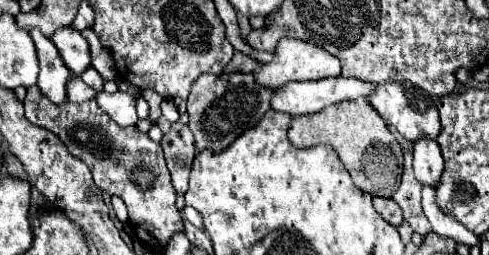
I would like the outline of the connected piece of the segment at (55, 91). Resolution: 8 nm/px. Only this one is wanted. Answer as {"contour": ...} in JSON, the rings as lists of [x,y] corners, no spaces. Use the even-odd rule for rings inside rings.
{"contour":[[[30,30],[30,36],[36,44],[36,52],[40,54],[40,76],[38,76],[38,86],[40,90],[54,102],[54,104],[64,104],[68,100],[68,82],[72,80],[72,70],[64,66],[56,46],[52,44],[50,38],[46,38],[40,30]]]}

